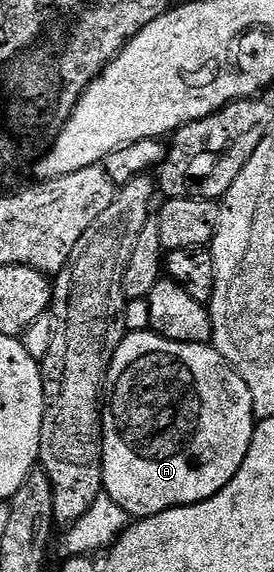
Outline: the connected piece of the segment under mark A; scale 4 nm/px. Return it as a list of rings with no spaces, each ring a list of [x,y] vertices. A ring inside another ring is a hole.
[[[131,330],[122,340],[120,349],[116,349],[116,357],[110,366],[108,380],[108,410],[104,415],[102,429],[102,486],[105,494],[109,495],[120,509],[124,509],[127,516],[145,517],[164,513],[173,507],[187,507],[193,503],[203,503],[212,498],[244,465],[244,457],[248,457],[248,449],[252,445],[256,420],[254,418],[254,406],[252,405],[252,393],[248,393],[248,385],[234,372],[234,366],[225,359],[213,345],[205,343],[177,343],[163,335],[155,335],[153,330]]]

